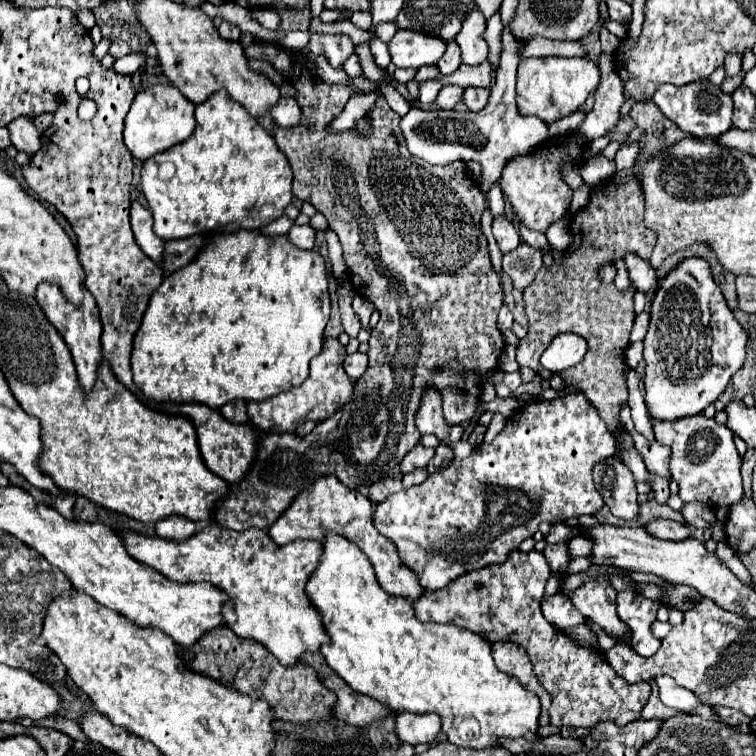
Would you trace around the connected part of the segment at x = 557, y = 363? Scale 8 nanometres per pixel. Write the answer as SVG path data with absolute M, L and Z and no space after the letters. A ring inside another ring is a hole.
M573 332L557 334L553 338L551 346L543 352L541 366L547 368L549 372L563 372L563 370L579 364L585 358L587 350L589 350L589 346L583 336L573 334Z

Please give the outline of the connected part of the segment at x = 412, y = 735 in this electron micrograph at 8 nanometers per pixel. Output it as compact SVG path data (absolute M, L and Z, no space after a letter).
M397 714L397 736L407 744L431 744L441 730L437 714Z

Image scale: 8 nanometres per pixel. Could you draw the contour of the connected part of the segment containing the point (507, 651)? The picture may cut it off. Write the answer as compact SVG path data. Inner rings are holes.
M497 642L493 644L493 658L501 672L511 674L521 682L525 690L531 690L539 696L541 708L547 712L551 708L551 696L545 692L543 686L539 686L537 676L531 672L531 662L525 654L525 650L513 642Z

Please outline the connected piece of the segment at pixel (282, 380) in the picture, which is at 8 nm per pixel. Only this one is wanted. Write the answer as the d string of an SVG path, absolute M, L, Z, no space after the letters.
M239 230L233 234L217 234L211 242L199 252L199 256L189 262L185 268L165 276L163 284L153 292L149 306L145 310L143 322L133 338L133 352L131 352L131 370L133 382L137 390L143 394L145 400L153 404L205 404L209 408L219 410L223 404L231 400L253 400L261 402L273 398L281 392L287 392L299 386L309 376L309 362L315 354L321 352L323 346L323 330L329 320L329 292L327 292L327 278L325 278L325 260L315 250L301 250L295 248L287 236L279 238L265 238L259 230Z

